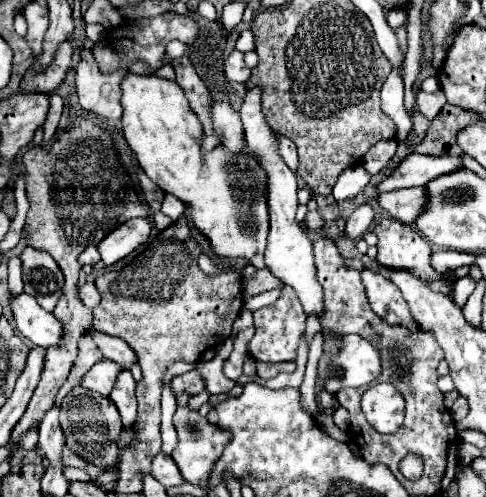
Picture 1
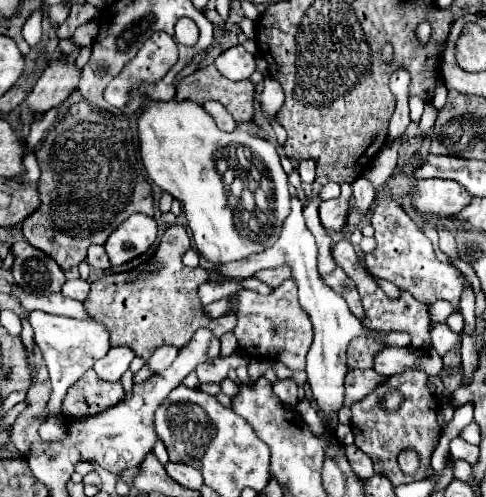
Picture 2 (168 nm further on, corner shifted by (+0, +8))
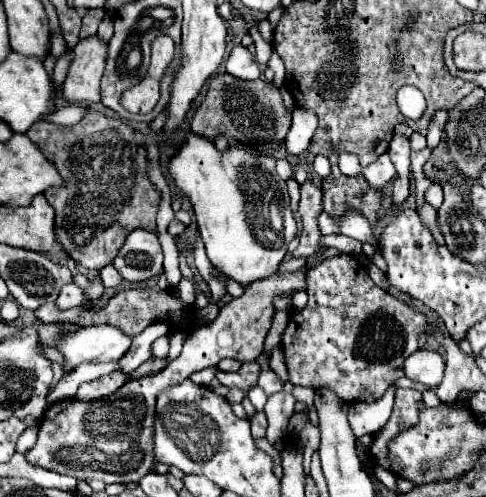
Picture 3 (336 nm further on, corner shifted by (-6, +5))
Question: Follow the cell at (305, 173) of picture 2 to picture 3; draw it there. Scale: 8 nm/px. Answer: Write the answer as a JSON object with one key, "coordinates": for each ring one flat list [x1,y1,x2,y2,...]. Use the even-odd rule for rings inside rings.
{"coordinates":[[317,155,317,157,315,157,315,161,313,161,313,171,315,171,321,179,329,177,331,167,329,167,329,161,327,161,325,155]]}

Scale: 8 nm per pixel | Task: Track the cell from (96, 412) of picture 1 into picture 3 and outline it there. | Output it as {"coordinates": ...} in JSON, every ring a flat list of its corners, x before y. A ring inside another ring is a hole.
{"coordinates":[[115,371,111,375,99,377,95,381,81,383,77,389,77,397,79,399,97,399,103,395,111,395,111,391,117,391,125,381,127,381,127,377,121,371]]}

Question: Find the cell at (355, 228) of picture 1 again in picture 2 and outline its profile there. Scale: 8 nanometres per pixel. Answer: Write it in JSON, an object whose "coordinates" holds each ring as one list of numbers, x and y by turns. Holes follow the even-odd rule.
{"coordinates":[[357,178,353,182,353,198,355,198,355,210,359,214,367,214,373,206,373,200,375,200,375,190,373,186,365,180,365,178]]}

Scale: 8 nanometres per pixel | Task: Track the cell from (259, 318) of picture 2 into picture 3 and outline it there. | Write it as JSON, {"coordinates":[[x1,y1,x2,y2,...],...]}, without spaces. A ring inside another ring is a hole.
{"coordinates":[[347,253,309,267,307,285,309,303,303,311,291,313,281,341,289,381,315,391,329,389,343,403,359,401,363,391,381,399,405,375,405,359,419,349,419,335,427,329,425,315,377,287,367,269]]}

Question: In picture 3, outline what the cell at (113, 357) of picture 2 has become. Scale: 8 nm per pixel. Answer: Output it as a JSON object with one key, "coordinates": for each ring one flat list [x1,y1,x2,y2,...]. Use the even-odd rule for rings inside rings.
{"coordinates":[[151,323,143,333,139,333,137,337,133,337,133,343,127,351,127,355,123,359,119,359,121,365,121,373,129,375,131,371,135,371,141,363,145,363,147,359,151,359,151,345,157,337,169,335,169,325,167,323]]}

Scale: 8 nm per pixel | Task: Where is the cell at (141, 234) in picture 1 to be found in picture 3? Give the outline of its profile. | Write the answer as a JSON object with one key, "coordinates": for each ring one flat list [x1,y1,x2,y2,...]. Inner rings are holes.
{"coordinates":[[133,231,117,257,113,267,131,283,149,281,163,273,163,251,155,233]]}

